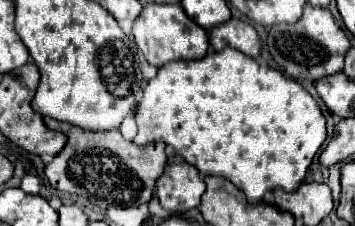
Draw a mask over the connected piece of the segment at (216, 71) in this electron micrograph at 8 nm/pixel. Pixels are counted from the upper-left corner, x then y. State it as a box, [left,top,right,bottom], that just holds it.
[135,48,325,204]

